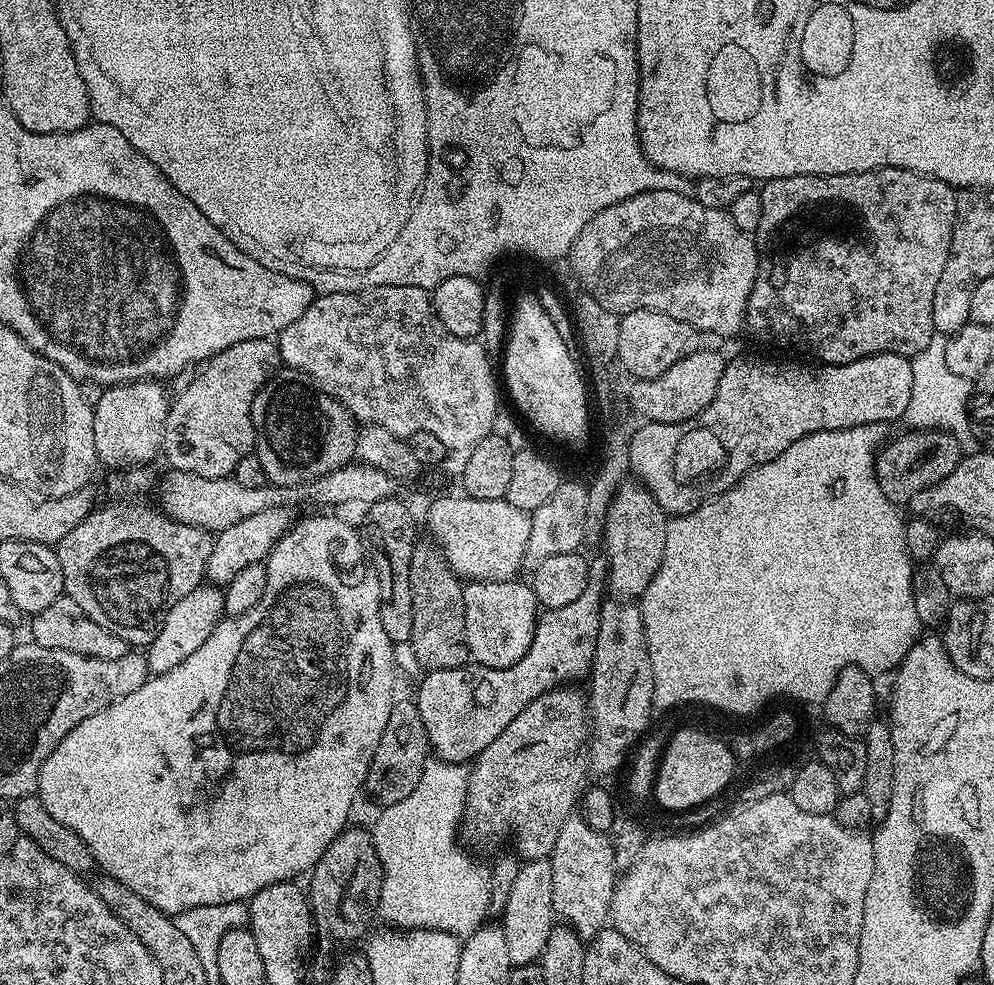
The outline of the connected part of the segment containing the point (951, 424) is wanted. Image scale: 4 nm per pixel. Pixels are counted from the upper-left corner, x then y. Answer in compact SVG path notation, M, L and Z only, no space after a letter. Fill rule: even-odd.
M943 335L933 336L930 346L924 352L911 357L914 374L914 390L910 398L910 406L906 413L907 427L939 428L951 432L957 440L967 441L970 432L970 401L974 391L973 385L966 378L958 378L946 367L946 339Z

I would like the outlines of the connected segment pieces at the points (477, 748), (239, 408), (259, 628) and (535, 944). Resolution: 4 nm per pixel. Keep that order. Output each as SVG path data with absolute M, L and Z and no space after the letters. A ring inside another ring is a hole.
M593 571L588 577L586 590L582 590L582 595L574 602L539 613L534 630L534 642L530 650L526 650L526 654L514 666L487 668L469 662L460 668L428 672L420 684L420 689L414 693L414 699L422 714L422 722L426 722L428 743L434 749L435 755L451 764L467 765L475 761L476 757L482 754L482 750L486 750L486 746L490 746L490 742L494 742L494 738L498 738L498 734L502 734L502 730L506 730L506 726L510 726L510 722L514 722L514 718L518 718L518 714L522 714L522 710L526 710L526 706L534 702L534 698L546 694L551 688L576 682L579 676L587 677L596 653L598 626L605 599L605 573Z
M250 338L246 342L234 342L218 354L214 354L196 377L169 403L166 418L166 434L162 449L163 459L168 459L168 468L186 474L198 474L202 478L231 477L242 458L253 455L256 447L256 427L252 421L254 398L263 390L272 375L282 368L280 346L272 338Z
M320 515L324 516L297 519L274 545L266 561L266 594L262 594L262 602L258 602L254 610L221 619L210 638L206 638L186 662L178 662L174 670L149 675L148 681L138 686L134 694L118 698L118 702L106 706L106 710L98 710L94 718L78 722L40 768L38 795L46 810L86 842L103 875L122 882L122 886L134 890L134 894L146 898L146 902L158 910L175 914L194 906L248 902L266 886L283 880L292 882L303 872L311 873L334 838L349 827L348 815L356 804L356 795L367 785L370 762L374 750L378 750L382 730L386 730L397 695L396 649L386 634L386 626L382 626L382 580L368 565L359 534L346 521L339 520L336 517L339 515Z
M545 858L521 863L502 915L502 927L506 934L506 947L510 950L512 965L534 964L541 959L546 950L547 939L550 938L554 927L553 894L551 859Z

